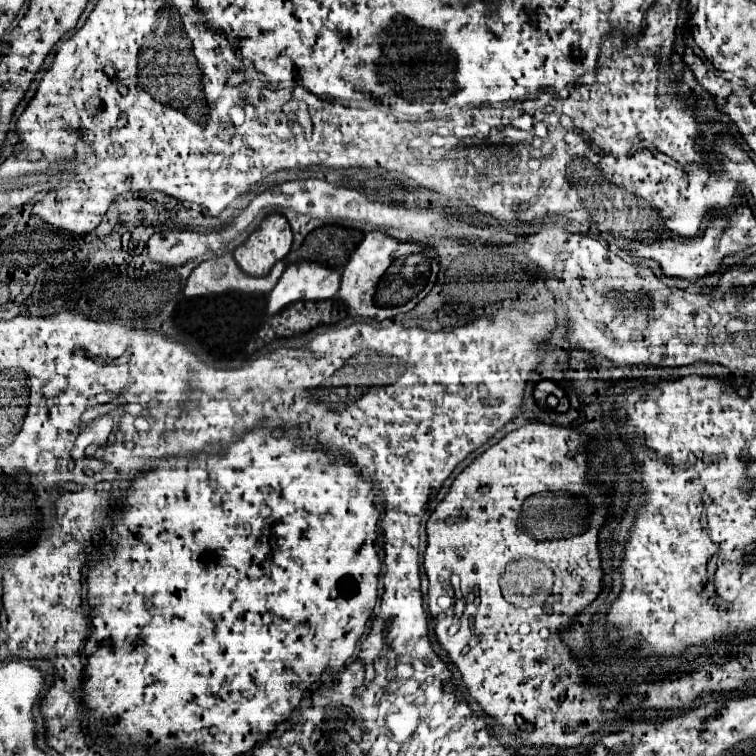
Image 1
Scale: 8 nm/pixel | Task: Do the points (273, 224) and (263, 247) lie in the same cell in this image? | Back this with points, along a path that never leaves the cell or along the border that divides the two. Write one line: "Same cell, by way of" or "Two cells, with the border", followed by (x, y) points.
Same cell, by way of (270, 244)

